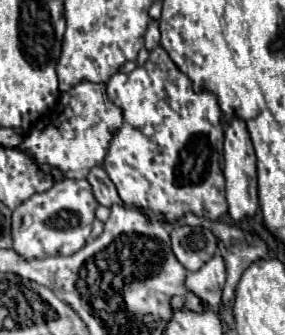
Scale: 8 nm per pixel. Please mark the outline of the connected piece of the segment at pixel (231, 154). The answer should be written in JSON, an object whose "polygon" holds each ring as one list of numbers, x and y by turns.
{"polygon":[[232,120,226,126,226,140,224,140,224,178,226,178,226,200,228,200,228,214,234,222,242,222,258,212,258,182,256,182,256,156,250,144,250,136,242,120]]}

